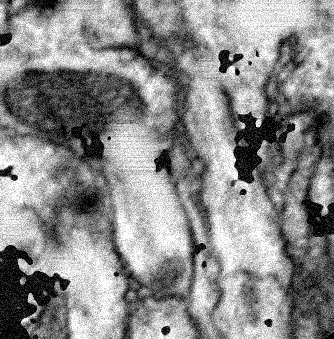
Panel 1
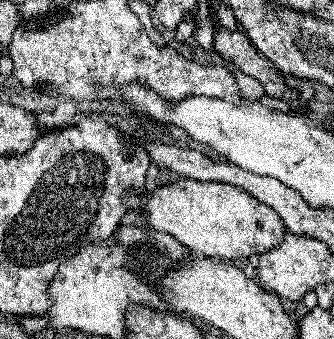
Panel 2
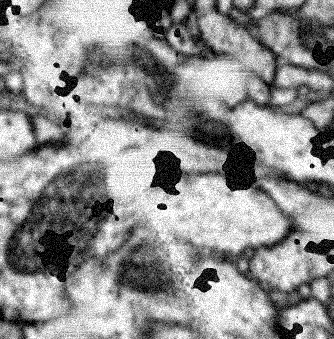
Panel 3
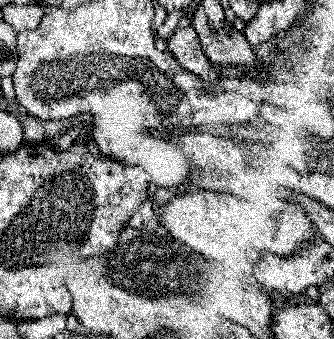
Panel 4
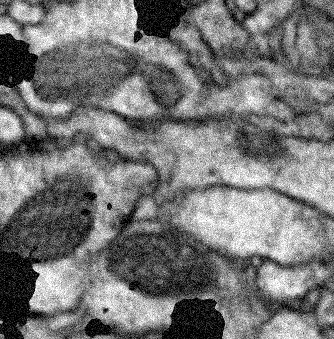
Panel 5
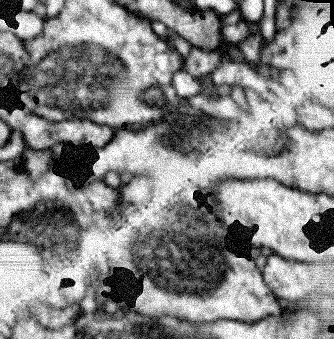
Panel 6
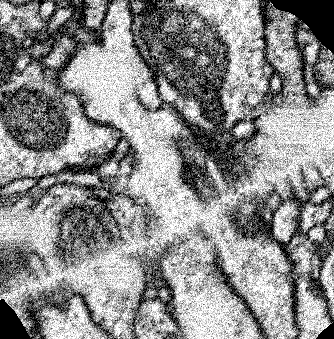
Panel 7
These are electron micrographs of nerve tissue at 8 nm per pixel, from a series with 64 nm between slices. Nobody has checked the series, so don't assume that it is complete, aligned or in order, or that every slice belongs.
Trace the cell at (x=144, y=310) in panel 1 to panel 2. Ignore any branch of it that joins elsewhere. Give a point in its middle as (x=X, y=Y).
(x=302, y=263)

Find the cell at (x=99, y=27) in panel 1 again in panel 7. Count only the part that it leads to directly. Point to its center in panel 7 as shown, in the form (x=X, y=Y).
(x=95, y=6)

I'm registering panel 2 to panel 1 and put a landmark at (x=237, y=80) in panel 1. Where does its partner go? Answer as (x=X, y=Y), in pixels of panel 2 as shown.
(x=133, y=61)

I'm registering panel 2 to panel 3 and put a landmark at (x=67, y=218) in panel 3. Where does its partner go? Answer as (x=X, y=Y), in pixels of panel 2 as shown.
(x=62, y=210)

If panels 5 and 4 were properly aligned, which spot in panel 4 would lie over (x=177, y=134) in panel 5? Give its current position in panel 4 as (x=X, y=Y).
(x=175, y=140)

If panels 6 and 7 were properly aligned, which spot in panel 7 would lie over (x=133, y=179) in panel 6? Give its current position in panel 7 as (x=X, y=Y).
(x=141, y=154)

